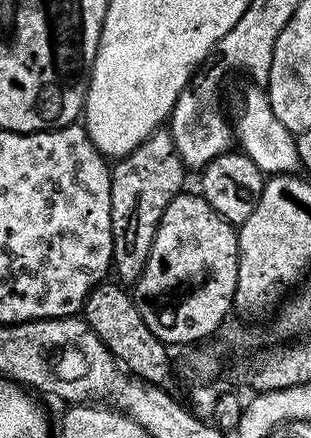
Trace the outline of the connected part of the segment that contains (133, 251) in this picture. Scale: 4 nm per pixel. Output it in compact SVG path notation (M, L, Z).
M161 126L147 136L130 154L119 157L111 165L112 185L110 186L110 218L112 219L112 268L119 279L134 282L142 274L146 266L146 258L150 258L150 246L154 246L154 234L162 222L162 214L166 206L179 196L185 187L186 169L178 150L174 146L174 138L167 127Z

